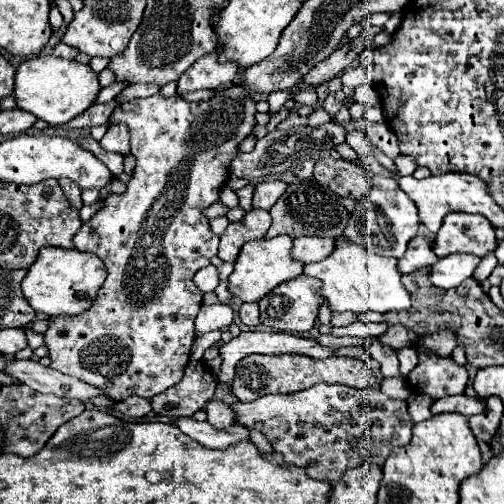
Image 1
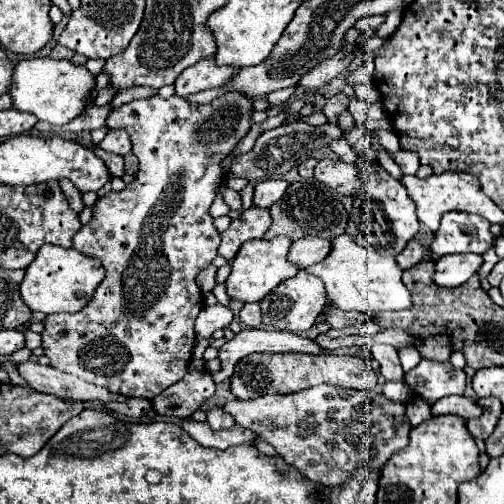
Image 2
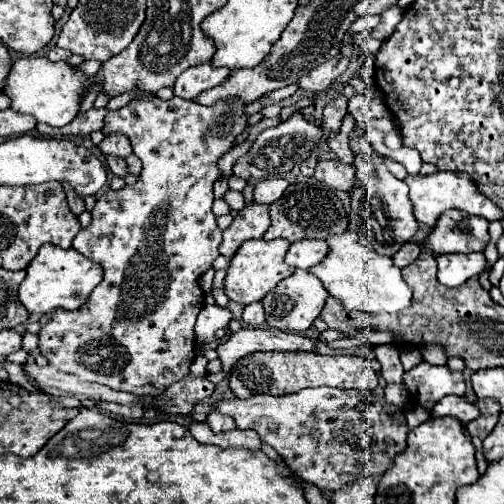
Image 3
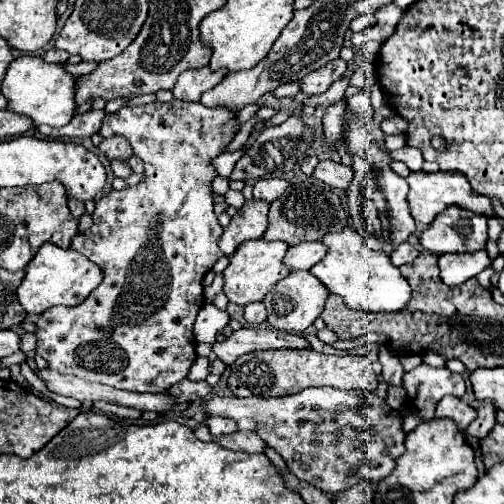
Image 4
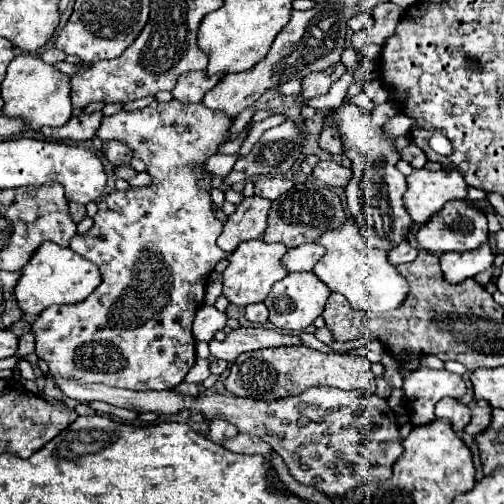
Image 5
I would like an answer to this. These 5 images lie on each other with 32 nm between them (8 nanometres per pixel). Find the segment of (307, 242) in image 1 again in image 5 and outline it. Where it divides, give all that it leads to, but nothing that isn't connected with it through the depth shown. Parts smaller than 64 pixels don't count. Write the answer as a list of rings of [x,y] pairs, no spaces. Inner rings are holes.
[[[316,242],[300,244],[300,246],[296,246],[284,254],[282,264],[286,266],[288,272],[308,272],[324,256],[324,252],[326,250]]]

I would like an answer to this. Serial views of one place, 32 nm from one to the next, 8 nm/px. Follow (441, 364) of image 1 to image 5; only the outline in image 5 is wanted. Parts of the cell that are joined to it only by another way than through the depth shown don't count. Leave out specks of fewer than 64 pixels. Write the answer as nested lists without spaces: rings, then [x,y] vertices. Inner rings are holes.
[[[418,366],[414,372],[404,376],[404,392],[412,404],[414,426],[432,422],[434,406],[444,396],[460,400],[466,394],[466,384],[462,376],[448,372],[446,368],[434,370],[428,366]]]

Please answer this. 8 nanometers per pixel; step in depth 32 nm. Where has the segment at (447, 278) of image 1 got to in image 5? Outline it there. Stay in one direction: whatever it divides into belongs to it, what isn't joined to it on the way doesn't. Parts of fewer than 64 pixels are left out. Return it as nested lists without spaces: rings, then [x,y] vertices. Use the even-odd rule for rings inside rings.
[[[484,244],[484,248],[478,248],[476,252],[450,252],[440,256],[442,276],[448,284],[460,284],[466,278],[472,278],[486,268],[494,264],[494,254],[490,252],[490,246]]]

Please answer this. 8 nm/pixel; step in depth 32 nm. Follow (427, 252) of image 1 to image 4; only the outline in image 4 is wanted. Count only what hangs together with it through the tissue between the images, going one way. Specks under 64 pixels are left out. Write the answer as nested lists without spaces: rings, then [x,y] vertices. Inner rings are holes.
[[[404,242],[400,244],[400,248],[396,248],[396,252],[390,254],[390,260],[394,266],[402,266],[402,264],[410,264],[416,256],[418,256],[418,250],[410,242]]]

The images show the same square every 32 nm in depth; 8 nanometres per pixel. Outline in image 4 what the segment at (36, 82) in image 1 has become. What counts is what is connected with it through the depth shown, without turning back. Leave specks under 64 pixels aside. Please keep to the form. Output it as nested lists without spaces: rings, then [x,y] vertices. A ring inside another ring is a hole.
[[[20,56],[8,68],[2,94],[8,98],[8,110],[30,116],[36,126],[48,124],[60,128],[66,126],[76,112],[76,80],[78,78],[66,72],[62,64],[48,64],[40,56]]]

